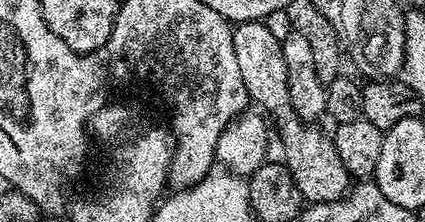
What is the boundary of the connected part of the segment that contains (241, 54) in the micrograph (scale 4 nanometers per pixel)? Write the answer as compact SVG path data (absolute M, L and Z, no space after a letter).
M238 22L232 26L232 39L234 40L234 56L238 59L238 72L242 76L242 84L246 88L249 99L256 102L261 111L274 123L274 130L280 133L280 146L284 149L282 161L290 176L298 184L298 192L305 203L329 202L345 197L350 189L350 175L346 164L338 157L338 148L332 143L331 137L316 127L311 121L302 119L294 112L290 104L290 90L286 80L286 56L282 56L282 42L266 29L266 24L258 22Z

